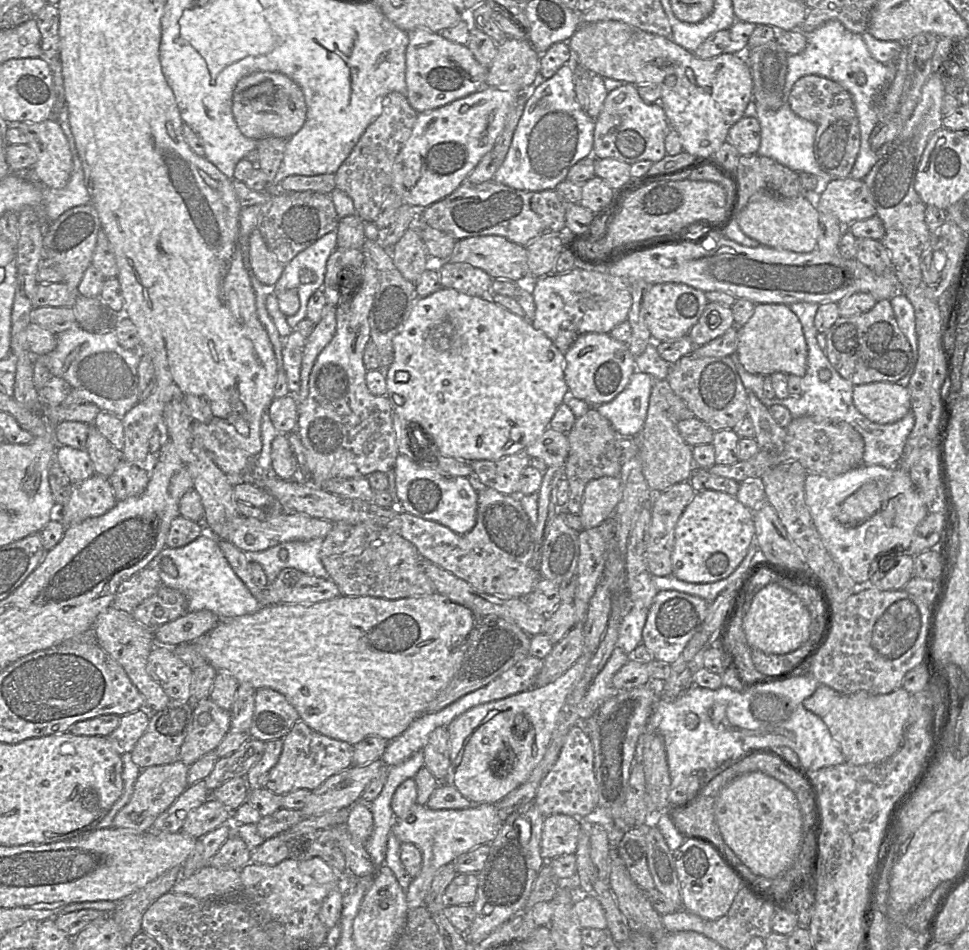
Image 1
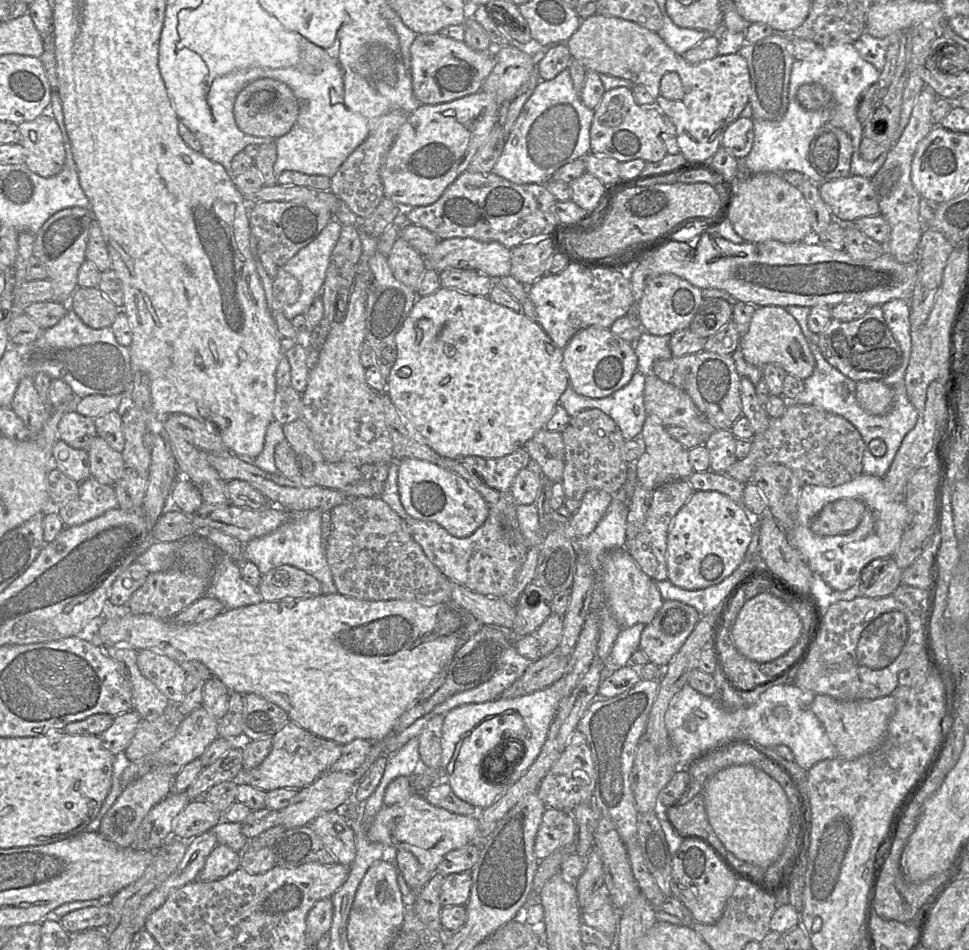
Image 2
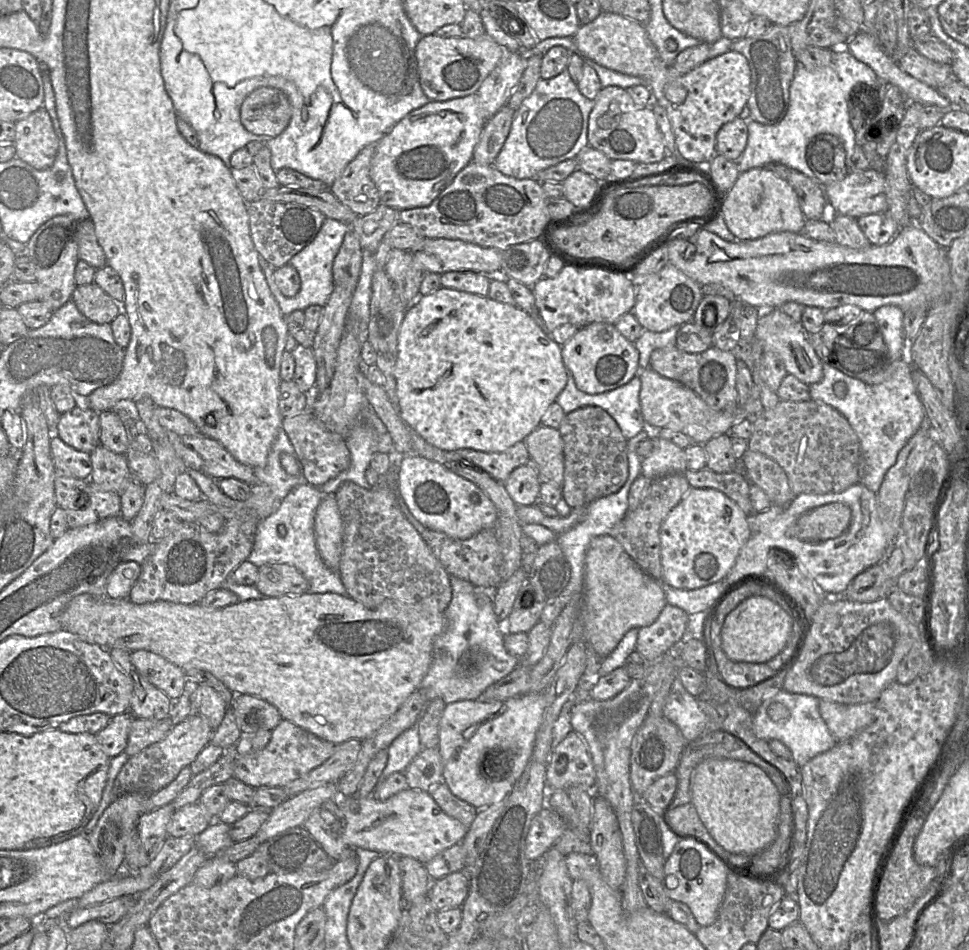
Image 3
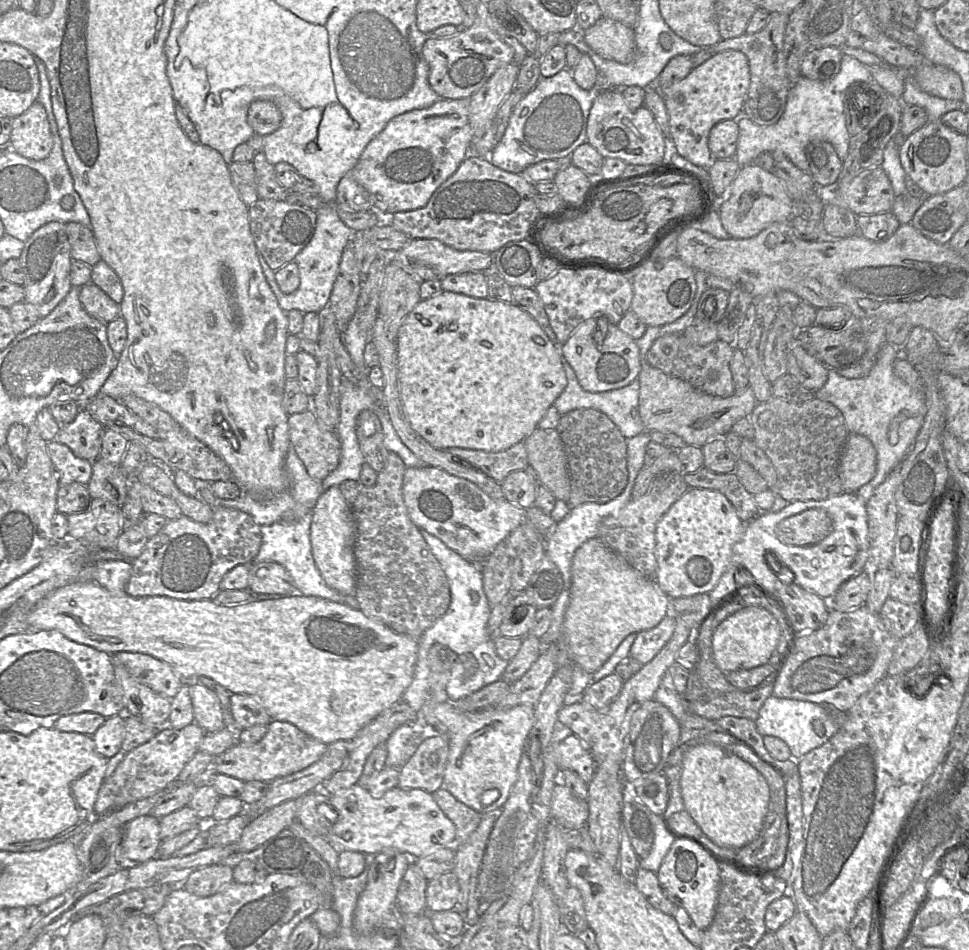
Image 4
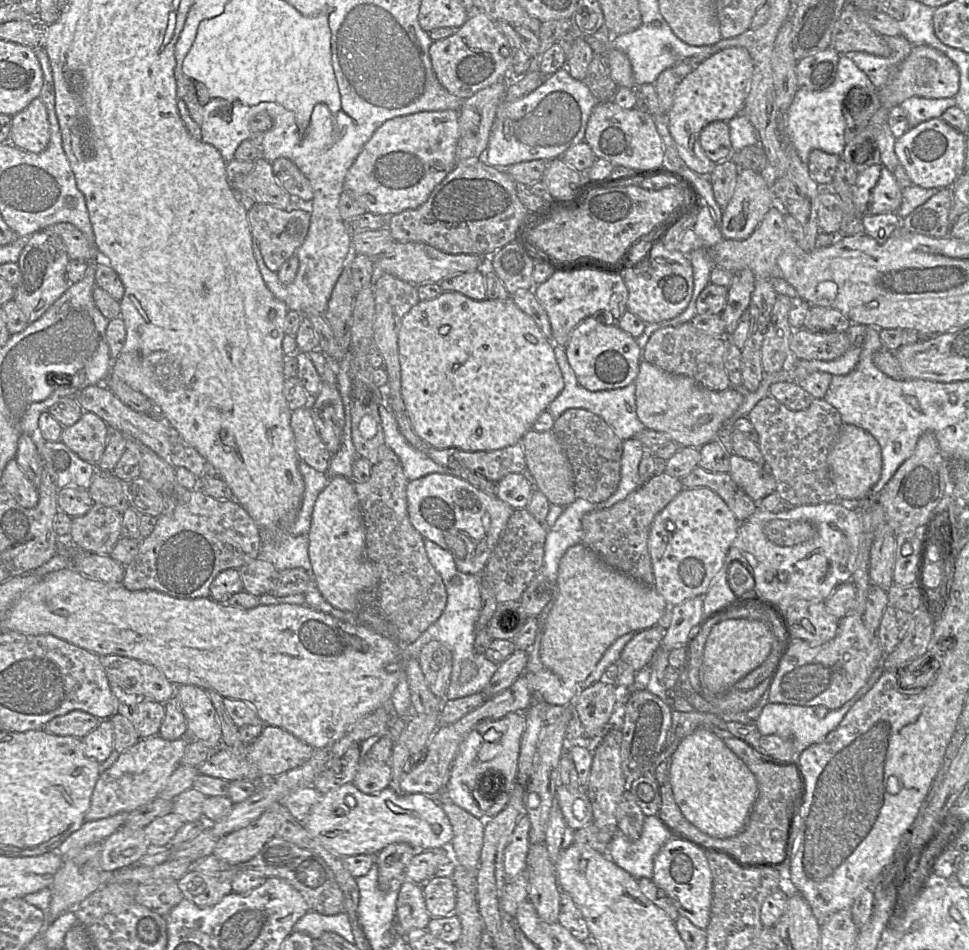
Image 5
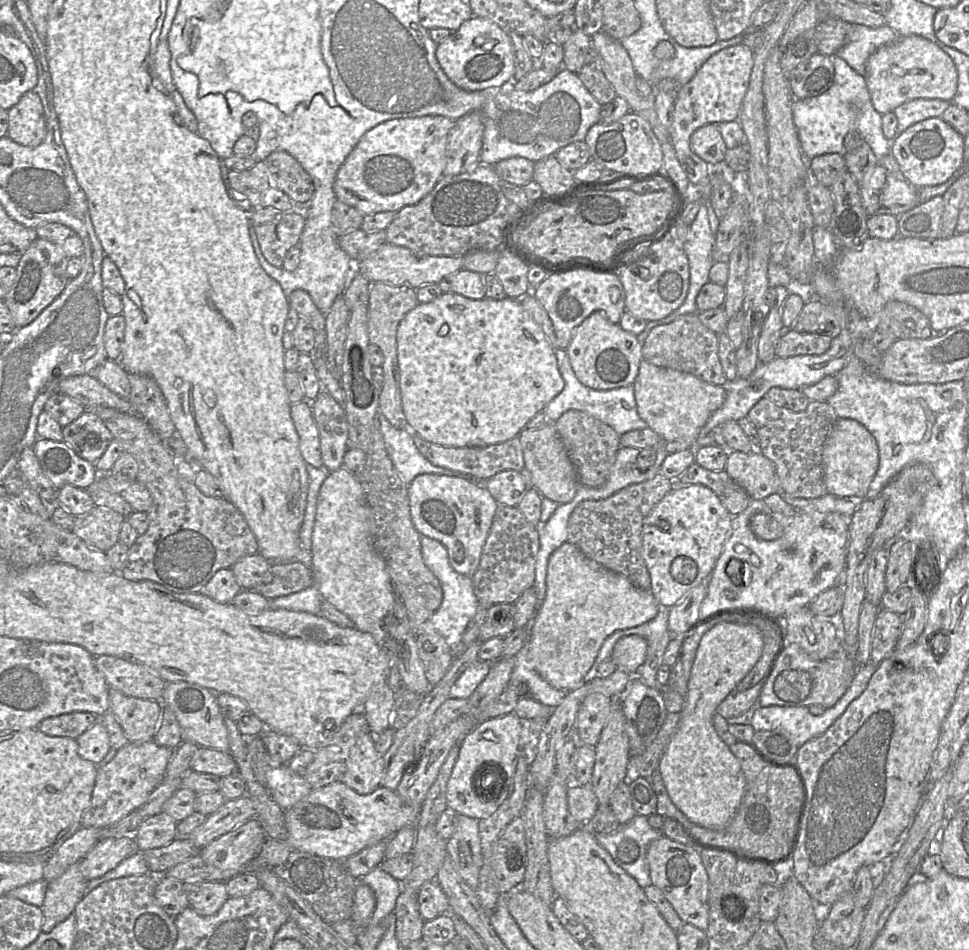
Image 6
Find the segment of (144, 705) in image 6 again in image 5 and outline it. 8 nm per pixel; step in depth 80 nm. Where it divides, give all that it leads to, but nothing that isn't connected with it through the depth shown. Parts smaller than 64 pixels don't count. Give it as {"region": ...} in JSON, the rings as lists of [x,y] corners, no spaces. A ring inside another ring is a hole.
{"region":[[[110,683],[110,686],[118,700],[118,714],[131,721],[140,738],[157,735],[165,717],[164,704],[141,695],[129,694],[116,683]]]}

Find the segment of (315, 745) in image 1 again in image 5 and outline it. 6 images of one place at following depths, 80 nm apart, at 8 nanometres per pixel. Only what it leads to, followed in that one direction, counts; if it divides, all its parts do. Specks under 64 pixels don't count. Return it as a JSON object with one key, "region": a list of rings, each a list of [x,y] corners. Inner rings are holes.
{"region":[[[265,725],[262,733],[251,744],[247,744],[246,760],[239,760],[229,749],[225,746],[221,746],[215,754],[197,766],[197,768],[201,774],[221,778],[229,782],[234,780],[260,781],[274,778],[302,765],[312,756],[313,752],[314,748],[286,730],[276,726]]]}

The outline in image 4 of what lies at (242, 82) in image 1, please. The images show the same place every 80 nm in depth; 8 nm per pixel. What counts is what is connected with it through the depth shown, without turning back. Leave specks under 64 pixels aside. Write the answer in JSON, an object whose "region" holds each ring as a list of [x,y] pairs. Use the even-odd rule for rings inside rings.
{"region":[[[255,100],[248,108],[247,123],[255,134],[260,136],[266,136],[276,131],[280,127],[281,121],[281,111],[271,100]]]}

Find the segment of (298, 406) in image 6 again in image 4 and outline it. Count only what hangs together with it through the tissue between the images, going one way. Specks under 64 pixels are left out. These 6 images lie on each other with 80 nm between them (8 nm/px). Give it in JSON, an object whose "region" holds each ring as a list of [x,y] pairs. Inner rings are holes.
{"region":[[[312,409],[288,415],[289,440],[309,476],[322,482],[334,471],[341,457],[335,431],[324,428]]]}

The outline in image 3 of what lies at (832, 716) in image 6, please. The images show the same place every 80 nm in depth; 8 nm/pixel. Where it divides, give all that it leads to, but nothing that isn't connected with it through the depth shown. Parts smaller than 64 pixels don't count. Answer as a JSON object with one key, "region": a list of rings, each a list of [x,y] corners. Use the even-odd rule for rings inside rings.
{"region":[[[783,688],[776,693],[770,693],[752,714],[753,731],[758,738],[765,741],[776,739],[783,742],[792,752],[795,763],[802,767],[810,759],[833,748],[837,743],[820,715],[819,702],[815,696],[791,693]],[[773,703],[782,703],[789,709],[790,716],[786,722],[777,722],[769,717],[768,708]]]}

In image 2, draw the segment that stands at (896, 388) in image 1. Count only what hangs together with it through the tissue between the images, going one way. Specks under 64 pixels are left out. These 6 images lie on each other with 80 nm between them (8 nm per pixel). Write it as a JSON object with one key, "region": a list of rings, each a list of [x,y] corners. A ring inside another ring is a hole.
{"region":[[[880,380],[857,382],[855,395],[862,409],[872,415],[887,413],[893,401],[892,386],[888,386]]]}

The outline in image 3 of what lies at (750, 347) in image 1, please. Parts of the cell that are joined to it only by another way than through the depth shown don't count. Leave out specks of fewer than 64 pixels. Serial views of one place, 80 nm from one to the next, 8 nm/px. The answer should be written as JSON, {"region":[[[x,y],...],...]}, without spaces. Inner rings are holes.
{"region":[[[780,308],[761,309],[755,330],[755,339],[762,346],[763,352],[775,353],[783,362],[788,374],[795,376],[801,382],[811,385],[823,378],[822,361],[808,340],[808,334],[799,323],[796,323]]]}

